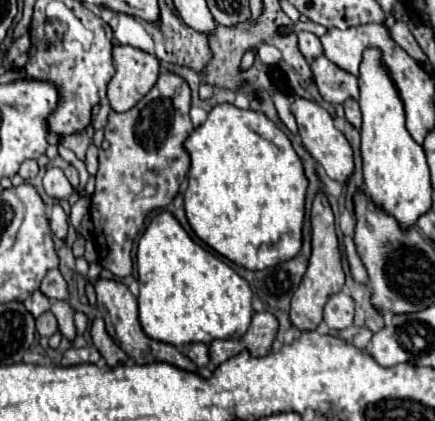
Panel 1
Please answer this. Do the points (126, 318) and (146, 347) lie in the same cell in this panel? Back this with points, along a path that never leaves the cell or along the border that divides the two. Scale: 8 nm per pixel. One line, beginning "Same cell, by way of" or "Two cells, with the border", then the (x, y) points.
Same cell, by way of (133, 332)

